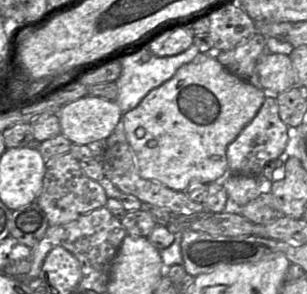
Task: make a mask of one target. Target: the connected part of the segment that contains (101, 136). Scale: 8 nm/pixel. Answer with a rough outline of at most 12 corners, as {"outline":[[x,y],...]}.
{"outline":[[85,96],[58,111],[73,144],[99,144],[123,112]]}

